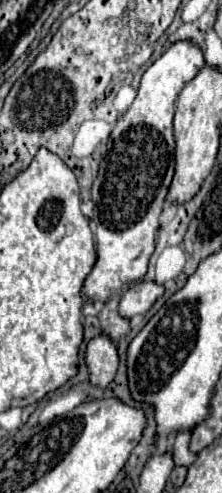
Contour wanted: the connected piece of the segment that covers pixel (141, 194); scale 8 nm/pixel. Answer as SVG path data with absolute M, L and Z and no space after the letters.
M175 42L145 70L135 102L113 126L105 172L97 188L93 184L97 262L83 284L85 294L93 302L105 302L115 290L121 290L123 284L139 282L147 274L147 264L155 250L159 214L175 174L175 100L203 66L203 54L193 42Z

